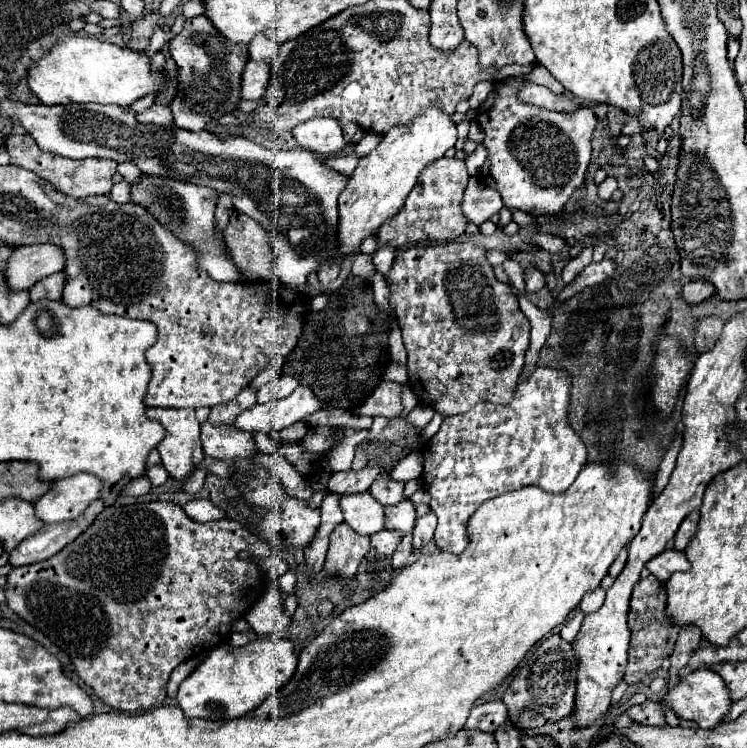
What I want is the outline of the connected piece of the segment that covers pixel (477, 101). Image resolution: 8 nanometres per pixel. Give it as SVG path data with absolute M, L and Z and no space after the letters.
M481 81L474 87L474 92L469 98L468 102L470 108L478 109L482 105L483 101L487 98L488 94L493 89L493 83L488 81Z

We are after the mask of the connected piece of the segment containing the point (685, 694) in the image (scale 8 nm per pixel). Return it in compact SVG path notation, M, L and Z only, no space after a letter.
M700 668L700 670L694 670L690 672L688 676L684 676L674 688L670 688L662 702L680 718L688 718L692 722L696 722L700 728L714 728L718 726L722 720L724 720L724 714L728 712L730 708L730 694L726 690L726 684L722 682L722 678L714 672L714 670L708 670L708 668Z

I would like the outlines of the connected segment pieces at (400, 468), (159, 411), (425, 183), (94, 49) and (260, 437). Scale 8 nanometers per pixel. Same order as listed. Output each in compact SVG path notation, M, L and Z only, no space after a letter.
M412 452L408 454L404 460L400 460L394 470L392 470L392 478L394 480L402 480L402 482L408 482L408 480L414 480L414 478L420 478L422 474L422 454L420 452Z
M148 408L148 418L158 420L166 428L164 440L158 444L158 452L162 456L162 466L174 480L184 480L196 464L204 460L204 450L200 444L200 424L194 416L192 408Z
M438 158L434 160L424 172L422 178L418 178L418 186L408 194L406 204L402 212L398 212L382 230L378 232L378 246L392 242L396 248L400 248L406 242L418 242L418 240L434 240L434 242L450 242L464 234L468 218L462 212L462 196L468 184L468 170L464 160L456 158Z
M64 36L44 58L30 66L28 88L46 106L68 102L130 106L150 92L162 92L166 88L166 76L164 72L152 74L150 60L142 52L120 48L92 36Z
M258 432L254 433L253 436L257 450L266 454L274 452L274 441L268 435Z

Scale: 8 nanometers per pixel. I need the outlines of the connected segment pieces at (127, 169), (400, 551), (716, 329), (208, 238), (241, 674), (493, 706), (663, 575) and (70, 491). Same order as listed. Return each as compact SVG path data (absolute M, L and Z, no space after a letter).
M122 162L118 164L118 172L124 176L124 180L132 186L134 182L138 182L138 178L142 176L142 172L138 170L138 166L134 166L132 162Z
M406 534L406 536L402 538L402 542L398 544L394 556L392 556L392 566L394 566L394 568L402 568L404 562L410 558L412 552L414 552L414 550L412 550L412 534Z
M704 316L698 320L694 328L694 346L698 352L712 350L716 340L720 338L720 332L724 328L724 320L718 316Z
M142 176L138 184L132 186L132 202L146 206L162 224L170 226L178 238L192 244L198 250L198 264L218 282L238 282L238 272L234 270L232 258L222 248L222 242L214 238L214 210L218 202L218 192L208 186L192 186L168 178Z
M254 640L244 646L222 644L212 648L206 658L184 678L178 688L178 704L186 718L204 720L234 720L268 698L278 686L286 684L298 666L298 656L290 640Z
M494 700L494 702L484 702L472 708L466 728L468 730L482 730L482 732L494 732L500 722L508 720L508 710L504 706L502 700Z
M668 548L668 550L660 552L658 556L654 556L646 564L646 568L650 570L650 574L654 574L662 582L666 582L678 570L690 570L690 562L688 562L688 558L686 558L684 552L678 552L674 548Z
M86 472L58 480L40 500L34 502L34 512L44 524L74 520L98 498L100 488L102 482Z

